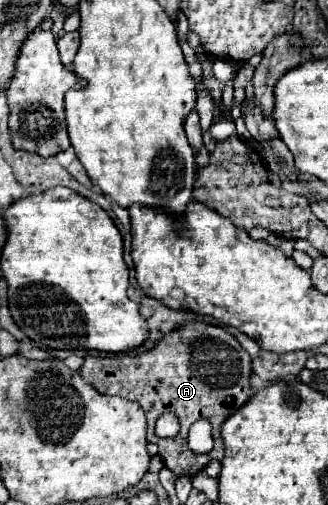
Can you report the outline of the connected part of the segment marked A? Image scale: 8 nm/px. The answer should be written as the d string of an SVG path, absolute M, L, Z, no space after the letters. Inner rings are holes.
M198 320L180 324L172 332L164 334L150 350L140 354L122 352L86 356L80 374L102 394L116 394L128 400L136 400L142 406L148 418L148 442L158 444L158 454L162 456L162 462L176 476L194 476L212 458L220 460L224 456L220 426L252 396L248 384L248 378L252 374L250 356L224 328ZM164 412L172 412L180 422L180 432L174 438L158 438L154 434L154 424ZM202 418L212 424L214 448L210 454L194 454L188 448L188 428Z

